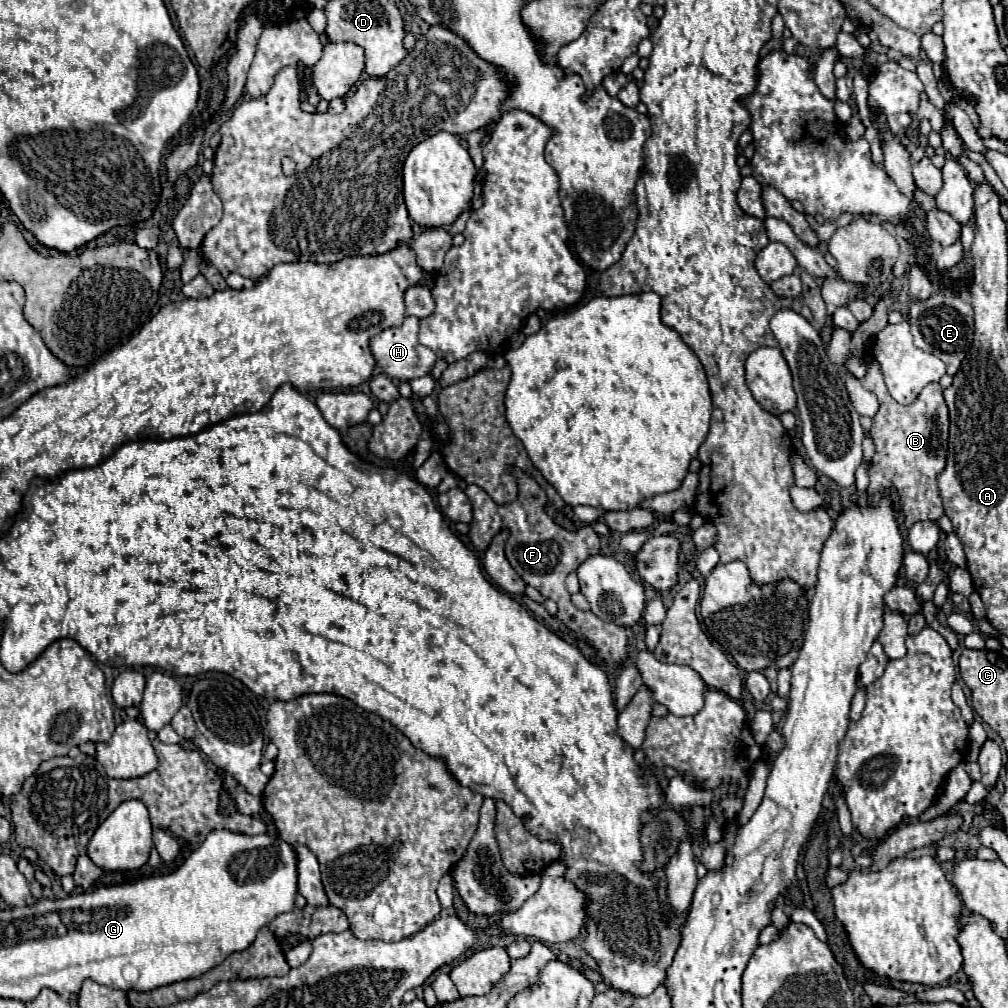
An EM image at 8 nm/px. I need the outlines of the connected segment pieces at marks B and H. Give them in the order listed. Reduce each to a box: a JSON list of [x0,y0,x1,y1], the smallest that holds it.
[[862,364,948,526],[370,316,436,382]]

